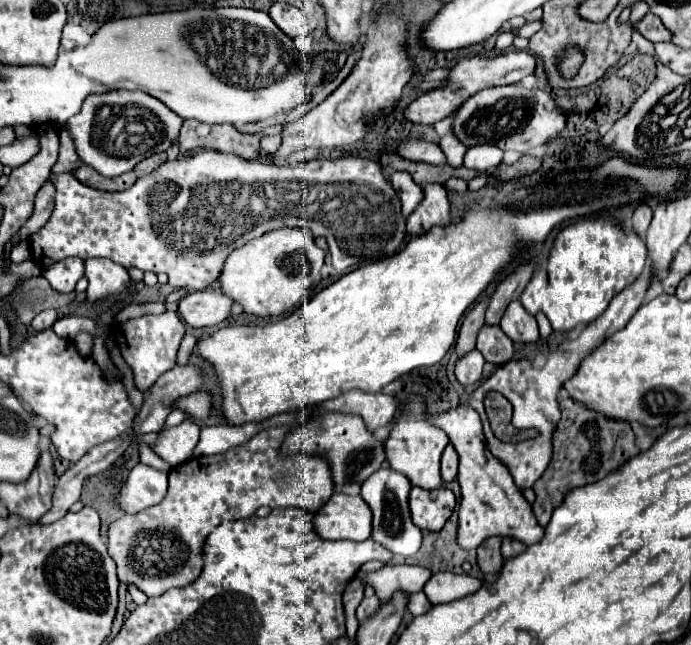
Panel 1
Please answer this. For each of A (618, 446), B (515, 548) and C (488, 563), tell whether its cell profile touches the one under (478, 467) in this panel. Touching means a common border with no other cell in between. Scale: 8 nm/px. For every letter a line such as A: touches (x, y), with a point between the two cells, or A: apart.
A: touches (535, 517)
B: touches (516, 539)
C: touches (487, 539)

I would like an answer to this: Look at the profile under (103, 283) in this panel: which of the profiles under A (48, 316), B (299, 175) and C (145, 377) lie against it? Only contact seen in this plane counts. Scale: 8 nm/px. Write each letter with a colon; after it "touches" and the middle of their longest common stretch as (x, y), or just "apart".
A: apart
B: touches (108, 259)
C: apart

